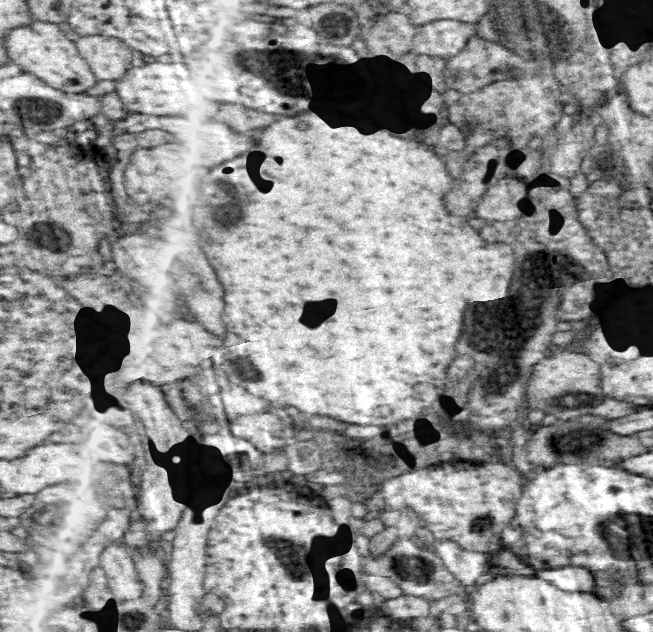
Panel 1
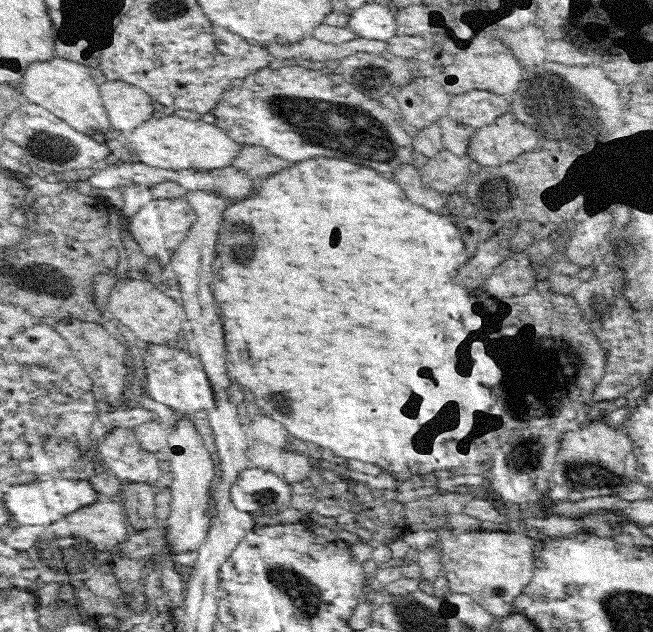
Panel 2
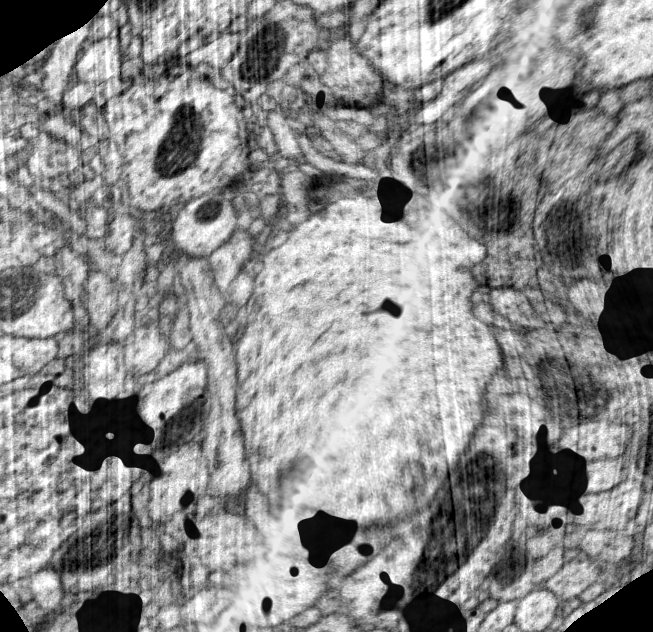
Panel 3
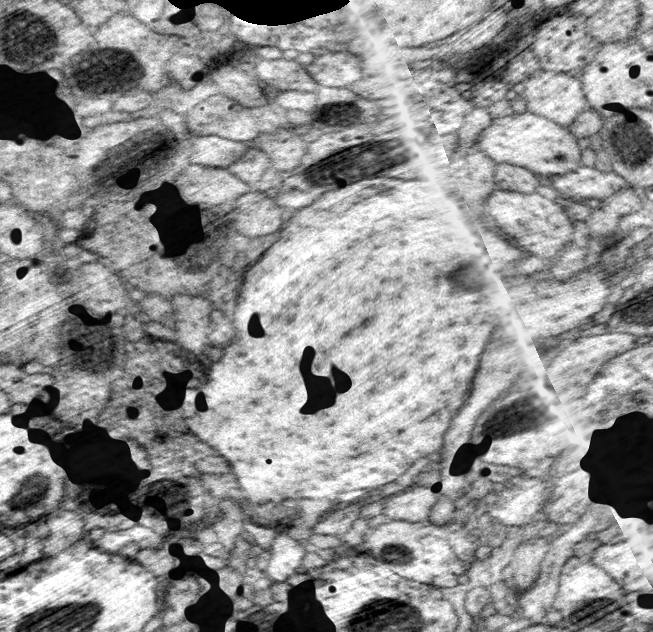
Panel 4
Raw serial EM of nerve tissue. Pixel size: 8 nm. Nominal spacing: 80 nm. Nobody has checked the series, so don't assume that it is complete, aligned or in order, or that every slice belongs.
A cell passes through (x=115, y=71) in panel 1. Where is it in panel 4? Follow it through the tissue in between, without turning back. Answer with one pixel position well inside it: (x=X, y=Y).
(x=552, y=96)

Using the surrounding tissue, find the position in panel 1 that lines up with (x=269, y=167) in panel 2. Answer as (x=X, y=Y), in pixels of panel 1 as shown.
(x=245, y=123)

